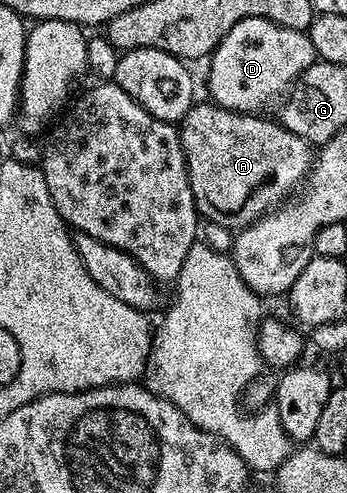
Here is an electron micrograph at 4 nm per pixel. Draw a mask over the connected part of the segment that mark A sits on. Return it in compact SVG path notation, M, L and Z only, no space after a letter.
M214 103L206 104L192 105L177 125L187 164L189 187L193 191L195 209L204 222L212 221L223 229L238 231L260 221L272 209L278 209L306 182L313 164L313 147L301 139L301 135L293 135L293 131L280 125L278 120L266 121L263 115L234 113Z

